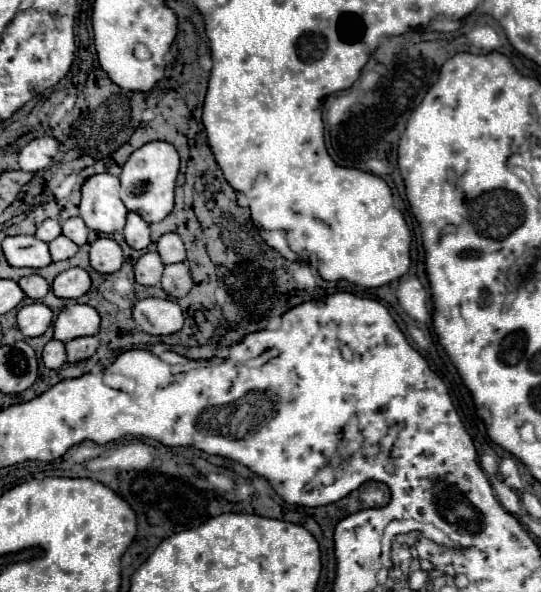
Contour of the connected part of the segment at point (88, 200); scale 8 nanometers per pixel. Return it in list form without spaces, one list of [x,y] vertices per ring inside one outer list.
[[[98,173],[84,181],[80,189],[80,217],[88,229],[98,233],[120,233],[128,215],[120,197],[120,181],[116,175]]]

